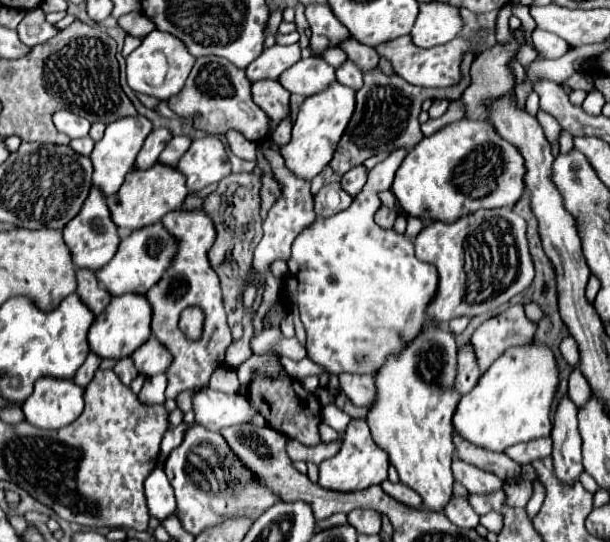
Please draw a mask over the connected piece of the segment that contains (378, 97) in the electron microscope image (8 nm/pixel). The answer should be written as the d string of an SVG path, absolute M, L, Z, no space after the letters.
M465 54L463 56L463 80L461 84L447 88L447 90L429 90L429 88L417 88L407 84L403 78L395 76L385 76L381 74L381 70L377 68L375 72L369 72L365 76L365 84L363 88L355 94L355 112L353 118L349 122L349 126L345 128L343 134L343 142L337 148L333 160L329 162L329 166L333 168L335 174L343 176L347 172L347 168L363 164L367 158L385 152L385 150L397 150L397 148L405 148L411 150L421 138L421 130L419 130L419 112L421 112L421 104L425 98L449 98L449 100L459 100L463 88L467 86L467 76L469 76L469 64L471 64L473 56Z

